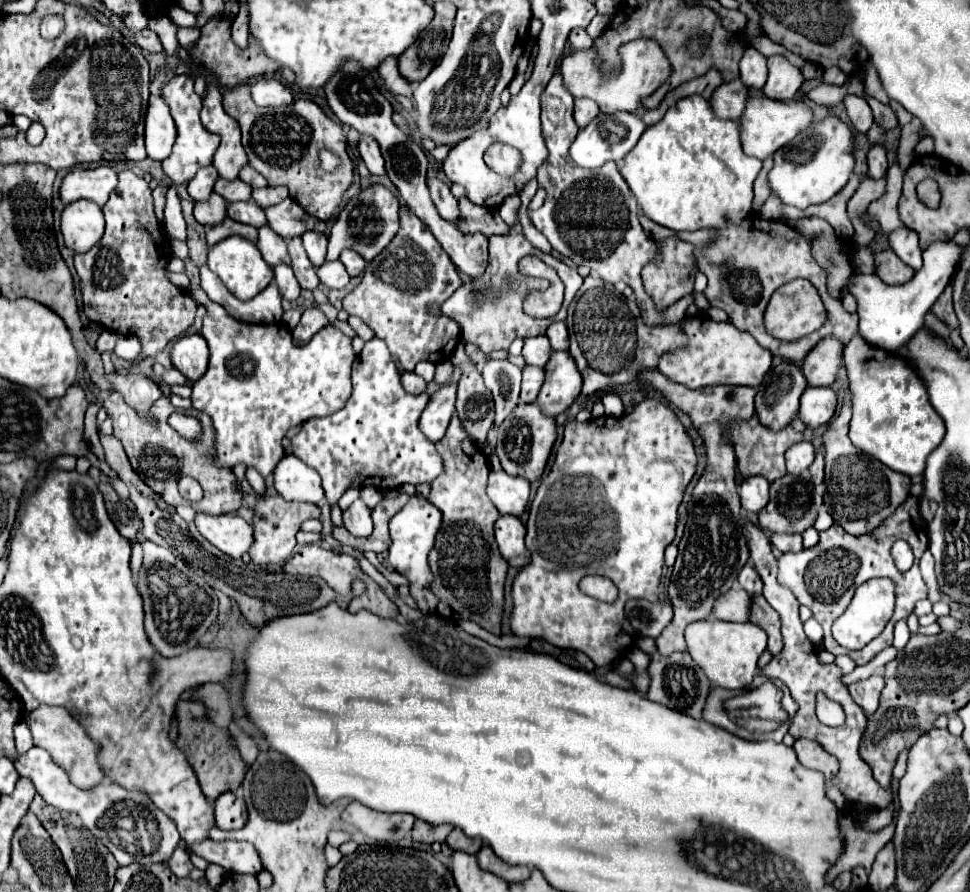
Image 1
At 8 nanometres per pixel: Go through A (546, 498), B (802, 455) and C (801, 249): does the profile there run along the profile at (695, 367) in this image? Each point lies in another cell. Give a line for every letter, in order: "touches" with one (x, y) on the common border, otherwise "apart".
A: apart
B: apart
C: touches (753, 337)

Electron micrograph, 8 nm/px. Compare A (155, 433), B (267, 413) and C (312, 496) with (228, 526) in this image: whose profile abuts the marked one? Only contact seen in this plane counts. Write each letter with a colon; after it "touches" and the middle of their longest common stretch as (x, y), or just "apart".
A: touches (217, 514)
B: apart
C: apart

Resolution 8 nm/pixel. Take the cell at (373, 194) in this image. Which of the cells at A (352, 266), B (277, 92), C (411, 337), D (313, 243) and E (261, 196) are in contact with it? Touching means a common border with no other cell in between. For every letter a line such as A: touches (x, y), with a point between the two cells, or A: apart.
A: touches (352, 250)
B: apart
C: touches (392, 239)
D: touches (325, 249)
E: apart

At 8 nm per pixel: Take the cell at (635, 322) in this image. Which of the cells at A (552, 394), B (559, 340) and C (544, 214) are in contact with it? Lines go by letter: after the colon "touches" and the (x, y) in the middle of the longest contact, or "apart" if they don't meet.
A: touches (577, 369)
B: touches (568, 335)
C: touches (647, 321)

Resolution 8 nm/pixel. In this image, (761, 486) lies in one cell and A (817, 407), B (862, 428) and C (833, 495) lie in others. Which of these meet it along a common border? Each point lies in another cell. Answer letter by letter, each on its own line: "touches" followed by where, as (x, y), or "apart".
A: apart
B: apart
C: apart

